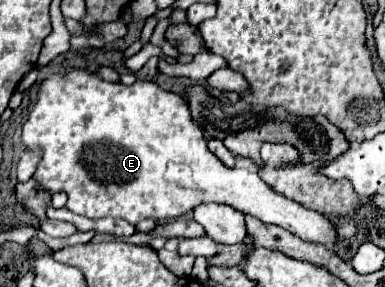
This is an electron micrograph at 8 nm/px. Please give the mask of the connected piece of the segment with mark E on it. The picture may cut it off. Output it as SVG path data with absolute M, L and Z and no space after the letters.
M69 68L65 70L63 74L61 72L53 72L51 76L47 76L41 86L39 86L39 92L37 92L37 102L27 118L27 122L23 124L23 144L27 150L41 150L41 160L37 164L37 170L33 174L35 182L45 190L49 192L51 196L53 194L59 194L59 192L65 192L67 194L67 210L71 210L73 214L79 214L79 216L87 216L91 220L99 220L99 218L123 218L127 220L129 224L139 224L141 220L171 220L171 218L179 218L187 212L191 212L195 206L199 206L201 202L225 202L233 208L237 208L239 212L243 214L251 214L255 218L259 218L261 222L265 224L275 224L275 226L283 226L285 230L297 234L301 240L305 242L315 242L315 244L323 244L327 248L333 248L337 242L339 242L339 234L337 234L337 228L333 226L333 222L323 216L323 214L317 214L315 210L309 210L277 192L273 192L259 176L257 176L257 166L253 162L249 162L247 158L241 158L237 156L237 166L235 168L229 168L225 164L219 162L219 158L215 154L209 152L207 148L207 140L203 136L203 130L193 122L191 114L189 114L189 106L187 102L175 94L175 92L169 92L169 90L163 90L159 88L155 82L149 82L149 80L135 80L135 84L131 86L125 86L123 82L105 82L97 72L93 70L87 70L87 68Z

